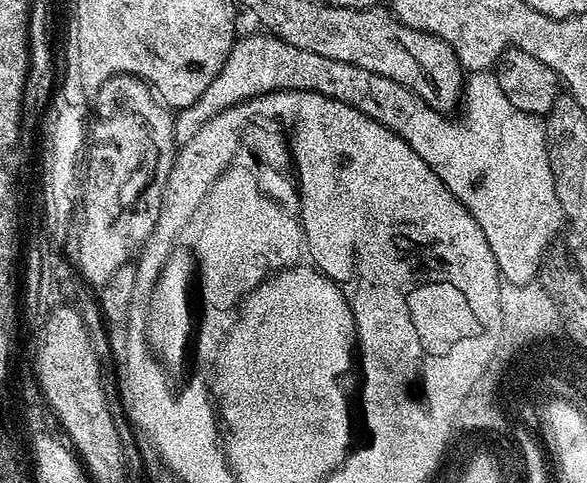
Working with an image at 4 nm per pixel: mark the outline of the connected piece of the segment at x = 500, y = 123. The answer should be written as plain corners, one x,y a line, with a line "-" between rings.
270,33
260,34
242,34
227,61
223,61
223,69
215,73
215,81
203,89
199,101
176,112
173,136
178,148
187,145
213,115
271,91
315,91
343,101
403,137
431,165
439,181
451,189
475,217
479,229
483,229
502,280
514,288
525,288
533,275
534,263
538,263
538,252
549,249
552,239
561,228
563,231
549,163
546,124
538,116
515,109
507,101
507,93
497,91
499,81
493,83
489,79
489,119
481,119
481,115
466,119
461,115
454,123
448,123
442,112
430,107
415,92
377,72
297,48

